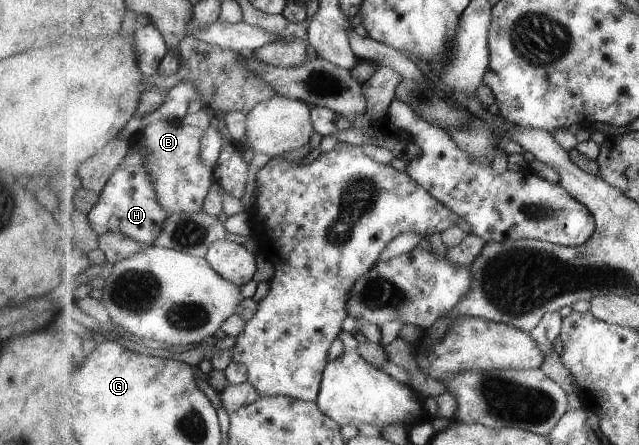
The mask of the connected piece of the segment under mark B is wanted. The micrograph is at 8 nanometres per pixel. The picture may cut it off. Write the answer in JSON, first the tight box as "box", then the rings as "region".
{"box":[130,120,215,215],"region":[[[183,120],[172,122],[156,121],[150,123],[144,129],[144,132],[136,139],[138,144],[130,148],[138,147],[147,156],[147,171],[155,176],[155,185],[157,186],[159,200],[162,206],[172,215],[174,213],[192,212],[203,209],[204,201],[215,181],[213,177],[214,169],[209,169],[200,158],[201,142],[204,136],[204,129],[186,124]]]}

